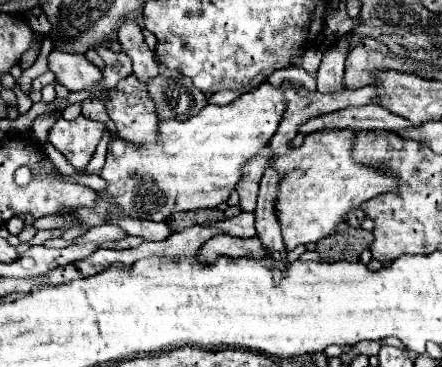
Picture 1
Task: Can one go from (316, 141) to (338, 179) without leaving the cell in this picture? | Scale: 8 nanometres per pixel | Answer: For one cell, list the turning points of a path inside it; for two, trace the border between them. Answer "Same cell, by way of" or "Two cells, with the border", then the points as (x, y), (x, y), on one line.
Same cell, by way of (322, 163)

